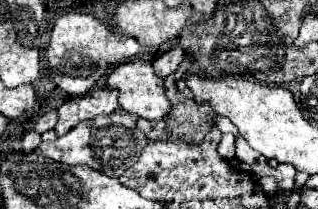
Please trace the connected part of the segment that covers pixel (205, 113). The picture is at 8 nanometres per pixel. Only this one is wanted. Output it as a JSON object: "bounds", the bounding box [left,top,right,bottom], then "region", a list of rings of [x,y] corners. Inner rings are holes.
{"bounds":[137,73,217,145],"region":[[[175,73],[165,79],[167,85],[167,97],[171,101],[171,111],[163,121],[147,121],[139,119],[137,129],[145,133],[147,139],[177,139],[189,135],[191,141],[197,145],[205,139],[209,129],[215,125],[217,115],[209,105],[197,105],[193,99],[185,99],[177,91],[177,77]]]}

